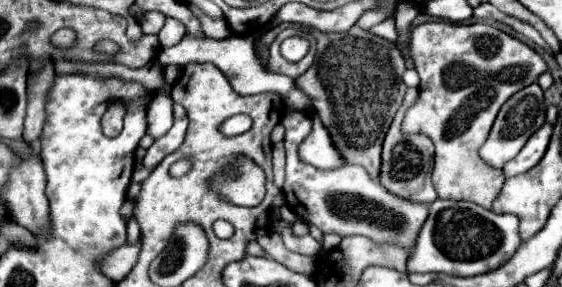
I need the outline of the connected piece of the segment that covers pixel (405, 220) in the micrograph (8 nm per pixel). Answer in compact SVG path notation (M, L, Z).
M293 112L283 118L285 124L285 150L287 150L287 178L283 194L287 206L305 222L317 226L323 234L365 236L375 244L397 244L401 248L413 248L421 224L429 216L429 206L413 202L385 190L377 180L371 180L359 166L343 166L337 170L321 170L303 164L297 156L297 146L311 132L311 116L307 112Z

